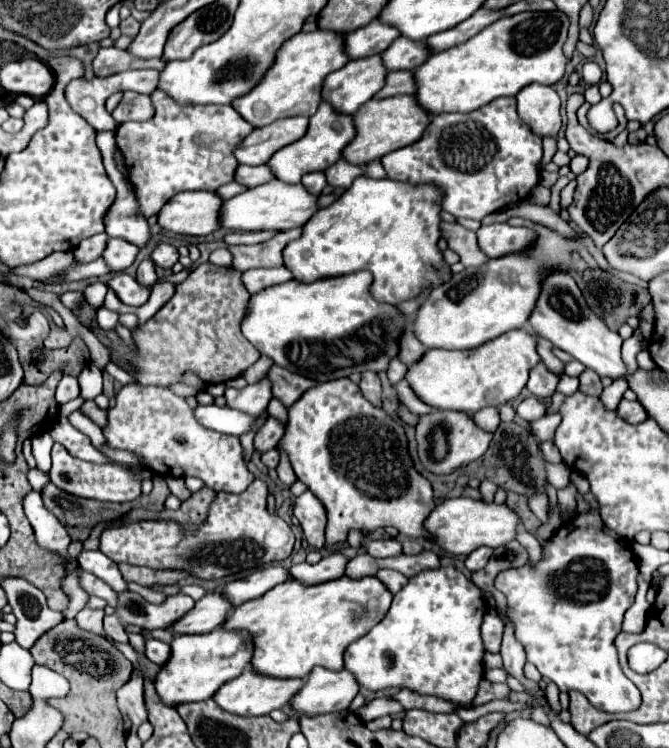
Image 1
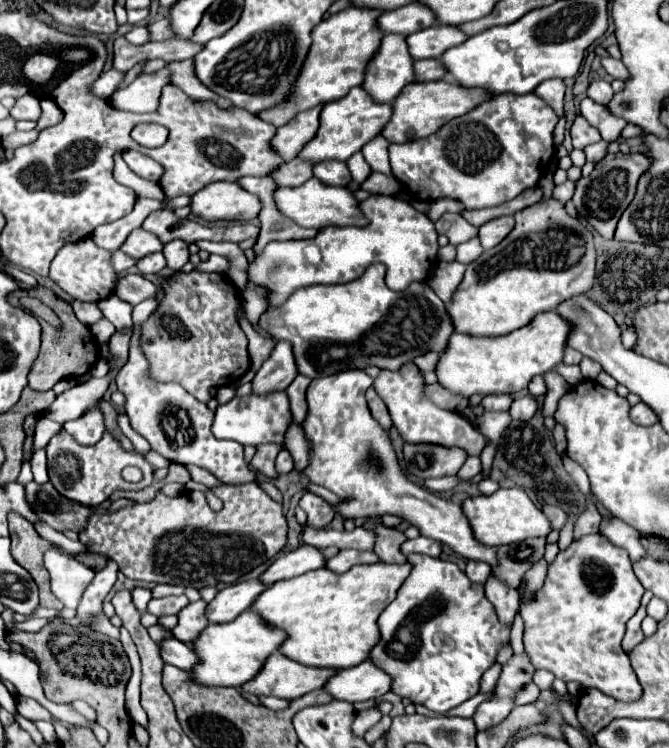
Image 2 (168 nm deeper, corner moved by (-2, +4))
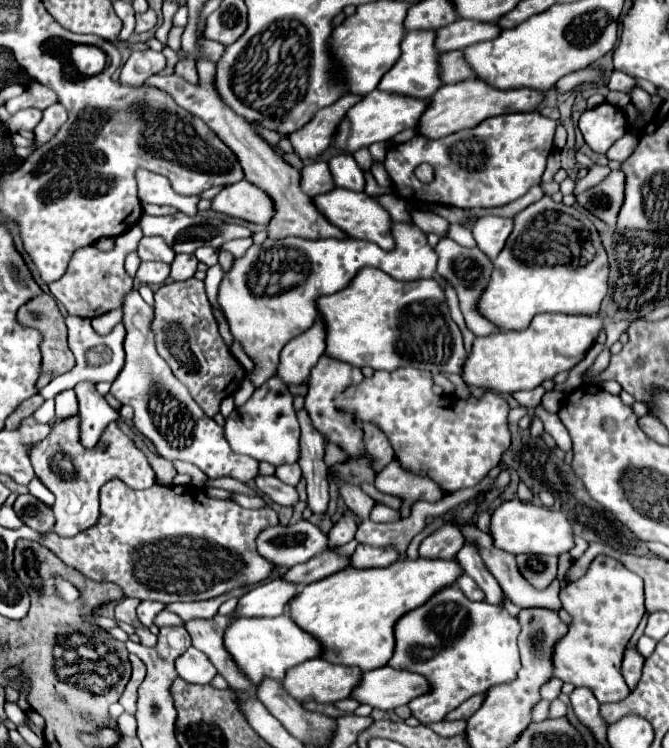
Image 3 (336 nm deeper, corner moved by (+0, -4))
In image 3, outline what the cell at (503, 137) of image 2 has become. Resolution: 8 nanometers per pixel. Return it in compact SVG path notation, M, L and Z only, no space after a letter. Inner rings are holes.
M533 110L493 116L475 128L459 130L439 140L415 136L405 144L397 144L387 150L385 170L393 180L397 196L405 198L407 202L457 208L505 206L541 182L547 156L553 148L555 126L555 120L543 116L539 110ZM423 162L431 164L435 170L435 180L429 184L415 176L415 168Z

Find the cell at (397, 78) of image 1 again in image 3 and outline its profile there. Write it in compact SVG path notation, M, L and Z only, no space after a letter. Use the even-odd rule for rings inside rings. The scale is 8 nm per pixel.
M455 50L439 56L439 76L443 84L453 84L473 78L473 72L469 72L469 66L461 60L461 50Z

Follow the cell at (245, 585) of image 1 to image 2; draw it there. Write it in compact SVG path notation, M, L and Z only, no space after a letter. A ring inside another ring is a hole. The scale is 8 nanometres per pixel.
M299 546L297 550L279 556L269 566L269 570L261 576L261 582L271 586L271 584L275 584L279 580L295 578L295 576L301 576L305 572L323 568L325 562L327 562L327 558L317 548L313 548L313 546ZM279 576L285 576L285 578L279 578Z

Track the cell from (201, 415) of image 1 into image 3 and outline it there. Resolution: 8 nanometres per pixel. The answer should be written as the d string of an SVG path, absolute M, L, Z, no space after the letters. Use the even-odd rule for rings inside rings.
M275 376L269 378L261 388L257 388L241 408L235 408L225 418L223 432L231 450L237 454L245 454L255 460L265 460L265 462L271 462L273 466L297 462L299 424L293 408L293 394Z

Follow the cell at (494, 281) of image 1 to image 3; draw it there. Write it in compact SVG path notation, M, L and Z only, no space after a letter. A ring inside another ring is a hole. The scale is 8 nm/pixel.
M543 196L539 202L531 204L515 216L515 228L505 242L505 248L493 260L493 272L487 286L477 298L477 312L487 318L497 330L525 330L535 314L559 312L559 314L585 314L593 316L599 312L599 304L605 296L609 276L609 260L599 240L597 250L597 230L583 210L577 206L557 204L551 196Z

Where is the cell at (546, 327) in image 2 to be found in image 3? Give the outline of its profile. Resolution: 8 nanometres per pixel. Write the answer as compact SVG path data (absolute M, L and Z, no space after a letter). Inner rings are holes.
M537 314L527 330L519 332L493 332L479 336L473 342L467 360L463 362L461 378L469 386L513 394L517 390L531 390L543 380L551 380L563 370L579 364L585 352L595 344L603 316L571 316L571 314Z

